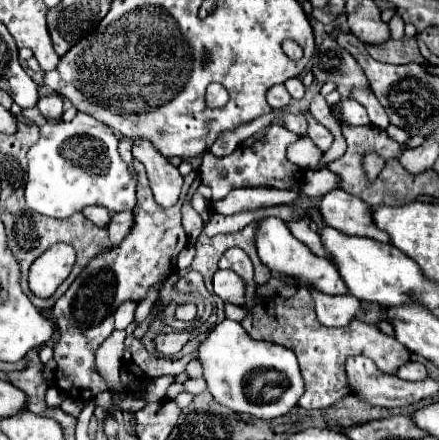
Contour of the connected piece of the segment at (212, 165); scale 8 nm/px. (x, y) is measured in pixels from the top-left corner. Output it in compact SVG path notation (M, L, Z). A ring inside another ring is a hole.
M272 124L266 134L256 140L252 146L240 146L230 156L214 156L212 152L206 152L202 156L200 176L206 186L212 188L212 200L224 198L234 188L246 188L246 186L272 186L272 188L288 188L292 184L298 184L300 180L300 168L286 158L288 144L296 142L298 136L294 132L288 132L280 124ZM220 170L226 170L226 178L220 178Z

